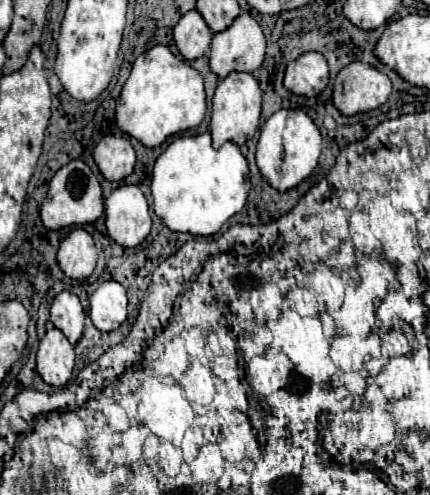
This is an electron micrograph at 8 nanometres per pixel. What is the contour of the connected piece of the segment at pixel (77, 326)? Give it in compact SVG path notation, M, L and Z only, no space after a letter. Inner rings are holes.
M59 293L53 303L51 303L51 323L69 337L71 345L77 345L77 341L83 335L83 323L85 323L85 313L83 307L73 293Z

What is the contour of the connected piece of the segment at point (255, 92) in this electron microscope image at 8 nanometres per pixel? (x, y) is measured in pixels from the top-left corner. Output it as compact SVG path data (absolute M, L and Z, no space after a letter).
M229 73L225 79L219 81L215 95L213 95L213 105L211 105L211 137L213 137L213 147L219 149L225 141L233 141L235 145L247 143L257 127L259 127L259 113L261 113L261 89L259 83L253 79L251 73Z

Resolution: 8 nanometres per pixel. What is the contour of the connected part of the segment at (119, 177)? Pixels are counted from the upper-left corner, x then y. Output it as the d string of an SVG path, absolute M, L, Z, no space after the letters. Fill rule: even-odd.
M105 135L97 143L93 159L107 181L123 181L133 173L135 167L135 151L131 143L115 135Z

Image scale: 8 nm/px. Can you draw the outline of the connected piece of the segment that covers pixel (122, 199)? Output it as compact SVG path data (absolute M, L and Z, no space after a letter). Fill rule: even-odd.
M121 185L105 199L105 225L109 237L121 247L137 247L151 229L147 201L137 185Z

